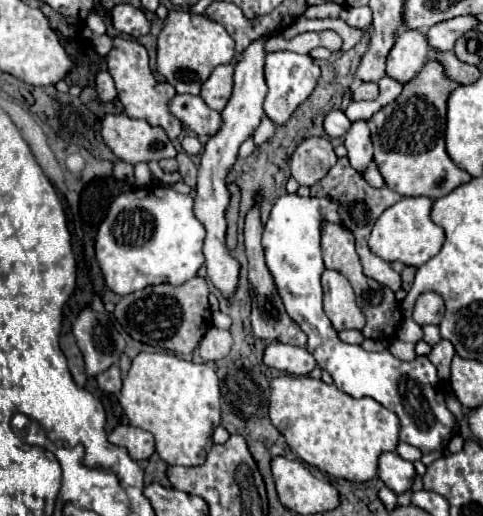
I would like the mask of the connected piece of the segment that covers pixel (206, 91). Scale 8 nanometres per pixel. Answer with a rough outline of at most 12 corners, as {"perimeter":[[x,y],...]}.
{"perimeter":[[233,62],[217,66],[201,98],[221,112],[233,92]]}

